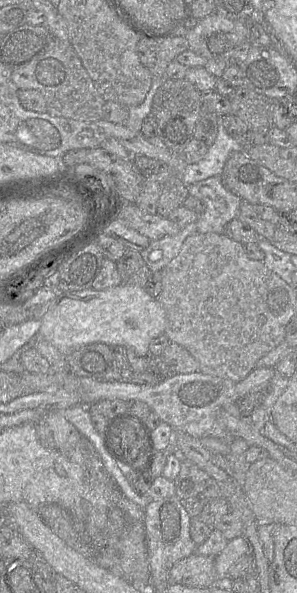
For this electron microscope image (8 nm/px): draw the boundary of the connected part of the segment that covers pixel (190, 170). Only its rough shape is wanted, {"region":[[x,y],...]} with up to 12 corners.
{"region":[[220,119],[214,144],[201,161],[184,167],[190,186],[221,176],[226,161],[242,143]]}

